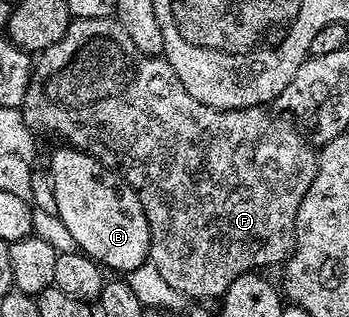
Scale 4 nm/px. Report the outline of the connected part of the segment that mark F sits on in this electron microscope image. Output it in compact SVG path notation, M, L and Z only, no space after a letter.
M114 16L72 20L71 26L53 43L53 47L43 50L34 58L29 79L29 91L25 91L25 99L21 106L23 122L28 129L38 131L44 129L47 133L56 133L60 142L66 143L72 149L79 149L90 157L102 163L106 169L114 169L132 189L138 192L141 207L145 211L145 219L149 223L151 236L150 264L161 271L161 279L173 287L185 299L191 297L222 298L224 291L237 279L246 273L254 273L269 265L283 265L290 257L295 247L295 220L301 207L301 199L305 191L309 191L309 183L315 178L317 153L309 144L308 138L290 120L271 117L272 110L267 107L254 109L214 109L189 95L185 91L185 83L177 79L177 71L168 63L166 57L160 55L150 57L139 53L129 39L125 27L115 20Z

